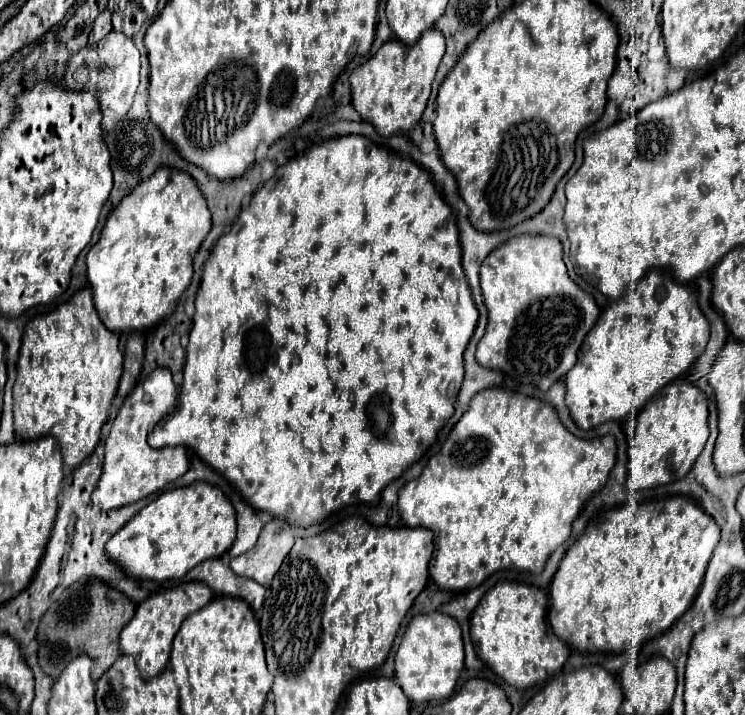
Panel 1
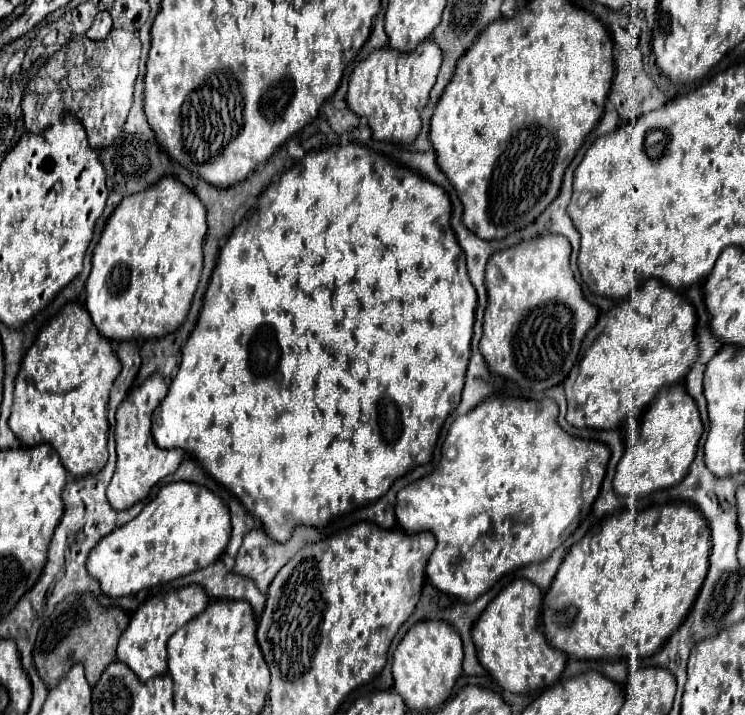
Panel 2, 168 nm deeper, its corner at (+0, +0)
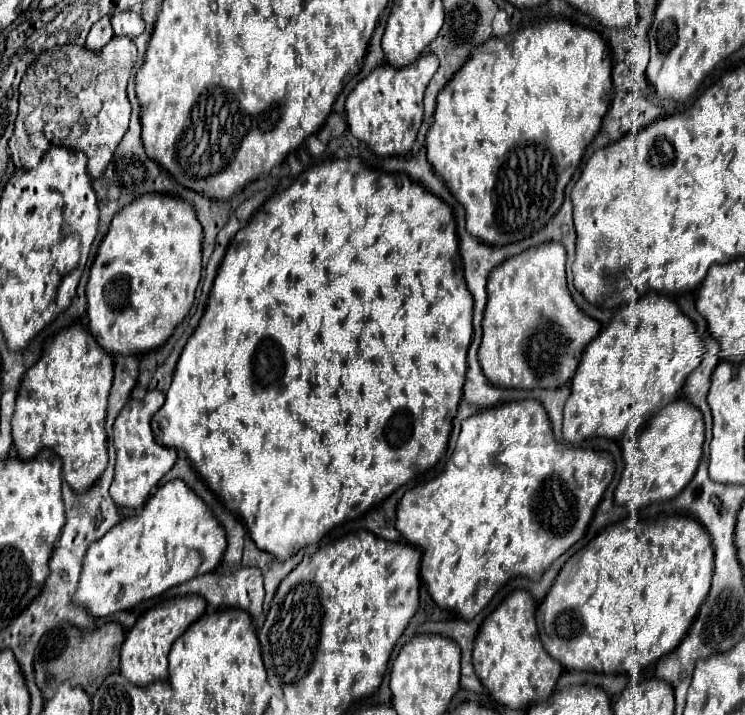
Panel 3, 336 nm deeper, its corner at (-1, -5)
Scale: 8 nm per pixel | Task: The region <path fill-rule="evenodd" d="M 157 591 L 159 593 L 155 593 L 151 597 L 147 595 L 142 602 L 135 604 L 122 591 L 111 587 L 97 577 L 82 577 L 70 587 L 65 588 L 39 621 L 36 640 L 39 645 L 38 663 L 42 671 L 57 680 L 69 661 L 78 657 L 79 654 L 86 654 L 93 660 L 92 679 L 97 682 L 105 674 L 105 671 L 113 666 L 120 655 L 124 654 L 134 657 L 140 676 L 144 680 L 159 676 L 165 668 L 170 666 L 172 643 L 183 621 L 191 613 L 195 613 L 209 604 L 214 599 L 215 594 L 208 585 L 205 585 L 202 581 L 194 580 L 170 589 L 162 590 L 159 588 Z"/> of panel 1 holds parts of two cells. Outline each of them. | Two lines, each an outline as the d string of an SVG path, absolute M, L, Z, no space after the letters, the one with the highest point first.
M82 577L65 588L42 615L36 634L38 663L42 671L57 680L69 661L86 654L93 660L92 679L97 682L122 655L121 630L135 616L136 604L122 591L97 577Z
M187 581L178 587L157 589L159 593L147 595L136 604L135 616L121 630L120 649L122 654L134 657L140 676L149 680L159 676L170 666L172 643L181 624L191 613L195 613L214 599L214 591L202 581Z

